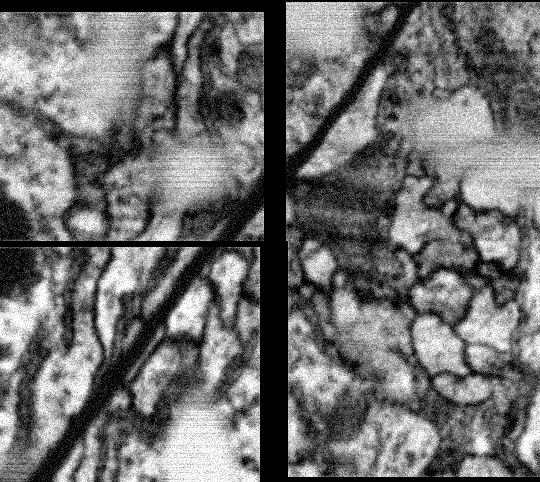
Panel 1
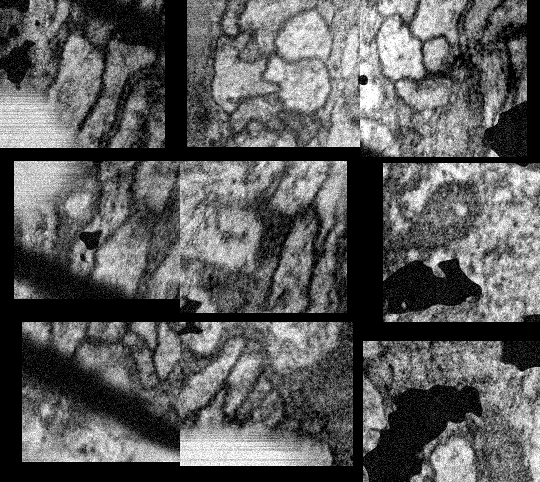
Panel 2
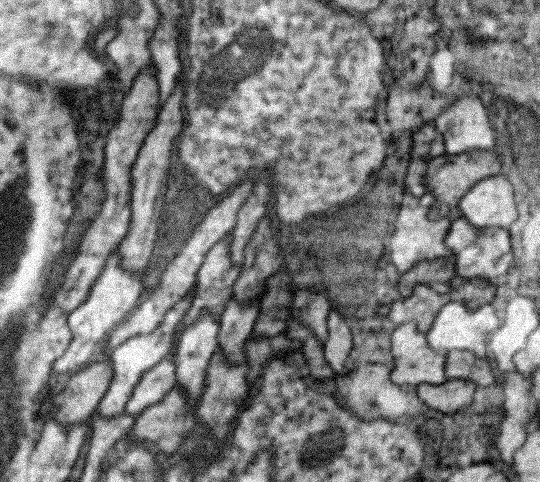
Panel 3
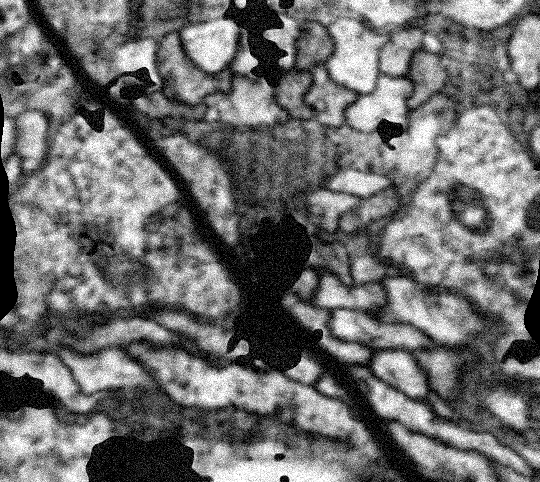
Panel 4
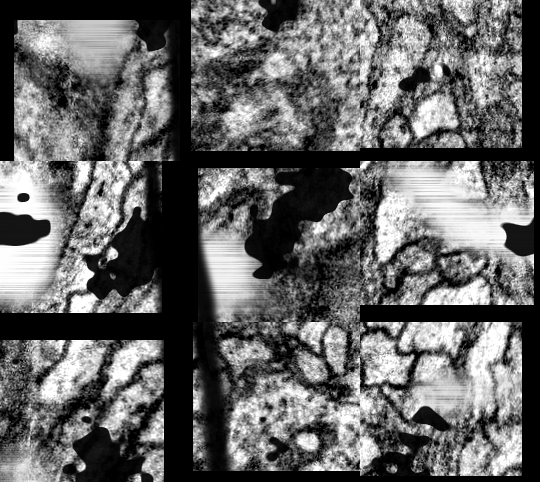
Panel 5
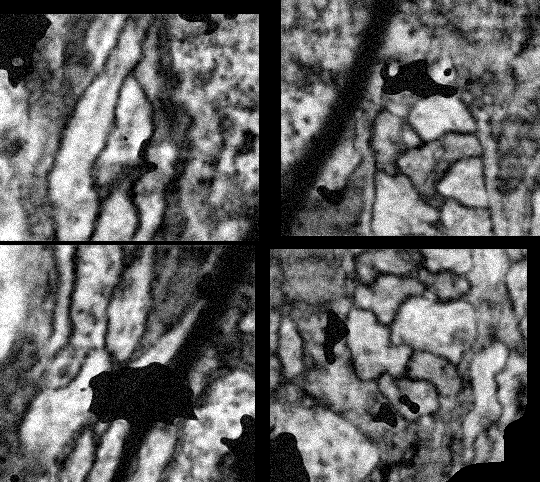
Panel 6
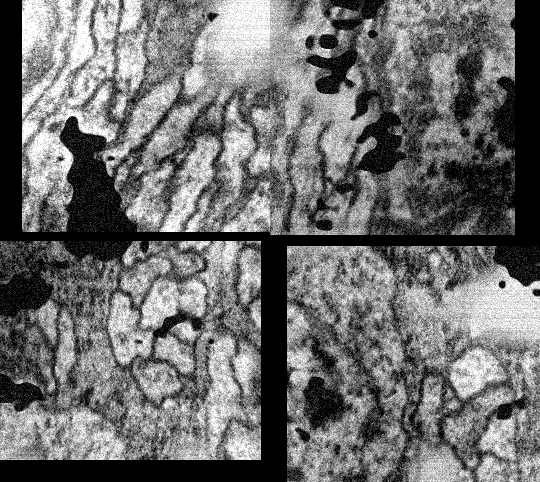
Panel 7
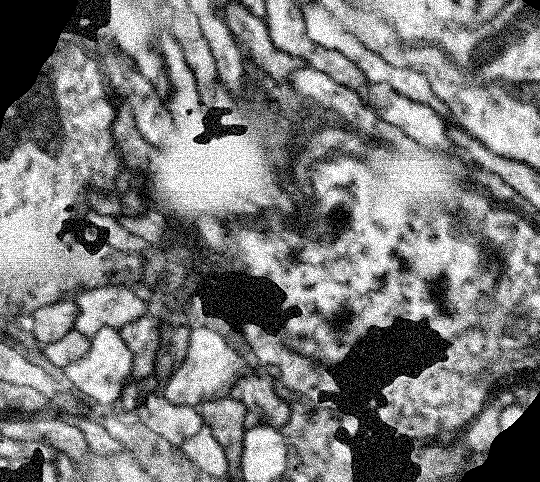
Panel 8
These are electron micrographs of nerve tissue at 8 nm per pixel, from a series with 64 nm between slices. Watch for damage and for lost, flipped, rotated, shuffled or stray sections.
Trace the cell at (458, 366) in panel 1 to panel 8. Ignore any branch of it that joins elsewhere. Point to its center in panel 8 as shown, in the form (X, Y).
(112, 306)

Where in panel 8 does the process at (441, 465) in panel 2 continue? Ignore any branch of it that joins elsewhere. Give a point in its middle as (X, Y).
(262, 458)

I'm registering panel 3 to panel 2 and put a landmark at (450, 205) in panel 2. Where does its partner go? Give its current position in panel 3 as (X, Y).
(251, 41)

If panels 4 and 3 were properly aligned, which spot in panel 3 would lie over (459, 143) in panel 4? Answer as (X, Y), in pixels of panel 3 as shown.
(379, 438)

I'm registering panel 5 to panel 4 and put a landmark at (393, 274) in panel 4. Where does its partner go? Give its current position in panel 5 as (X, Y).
(239, 372)

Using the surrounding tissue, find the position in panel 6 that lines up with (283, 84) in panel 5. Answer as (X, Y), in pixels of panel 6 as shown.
(305, 96)

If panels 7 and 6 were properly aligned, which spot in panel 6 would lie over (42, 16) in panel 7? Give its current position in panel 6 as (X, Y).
(11, 299)

